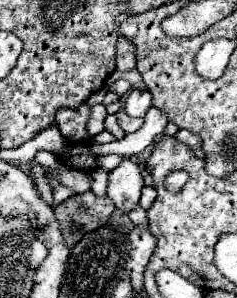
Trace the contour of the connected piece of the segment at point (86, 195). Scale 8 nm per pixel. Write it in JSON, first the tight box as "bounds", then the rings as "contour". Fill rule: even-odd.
{"bounds":[54,190,114,236],"contour":[[[92,190],[74,194],[54,208],[54,216],[60,226],[68,226],[68,220],[78,216],[78,220],[84,222],[82,236],[90,230],[108,226],[112,212],[114,212],[114,204],[110,202],[110,198],[96,196]]]}

